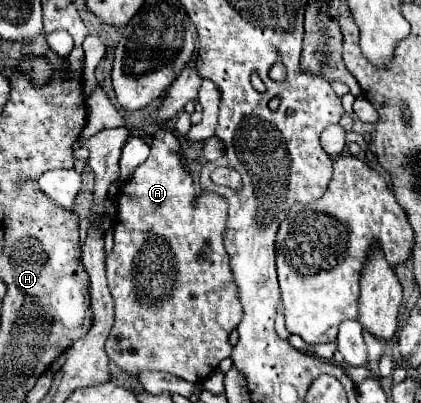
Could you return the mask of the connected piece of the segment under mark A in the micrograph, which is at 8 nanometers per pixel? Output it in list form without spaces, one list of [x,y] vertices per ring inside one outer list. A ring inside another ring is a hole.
[[[160,129],[154,135],[150,157],[120,189],[114,247],[106,257],[108,287],[116,303],[116,321],[106,341],[106,353],[130,375],[152,369],[200,383],[218,369],[222,359],[232,355],[228,335],[242,319],[242,305],[238,303],[238,289],[222,243],[228,219],[226,199],[212,191],[196,189],[190,173],[182,169],[180,157],[180,139],[172,131]]]

